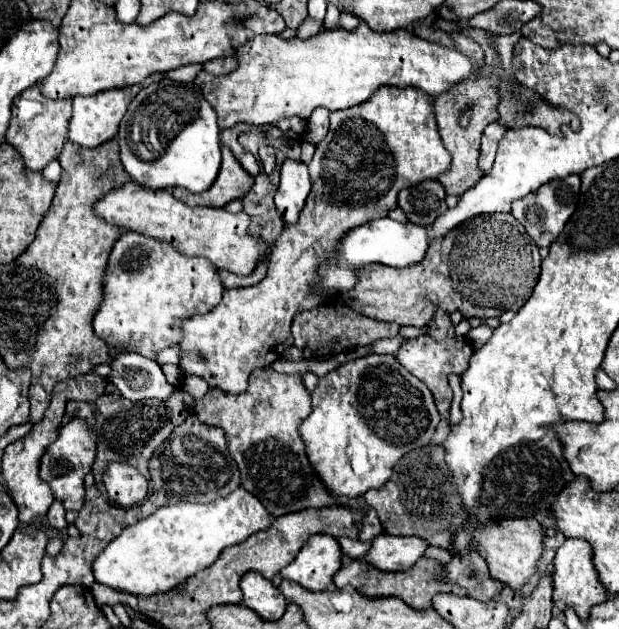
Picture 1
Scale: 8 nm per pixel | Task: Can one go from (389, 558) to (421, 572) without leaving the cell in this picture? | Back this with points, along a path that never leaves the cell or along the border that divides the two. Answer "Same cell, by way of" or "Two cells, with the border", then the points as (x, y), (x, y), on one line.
Two cells, with the border (360, 559), (365, 560), (373, 568), (383, 572), (406, 572), (424, 555)

